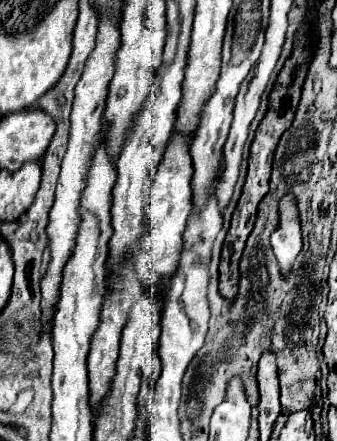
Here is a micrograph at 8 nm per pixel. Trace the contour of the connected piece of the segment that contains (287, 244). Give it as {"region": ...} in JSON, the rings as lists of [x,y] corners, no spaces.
{"region":[[[292,195],[280,201],[280,227],[270,237],[280,275],[286,279],[290,275],[292,263],[302,249],[302,235],[298,223],[298,209],[294,205]]]}

